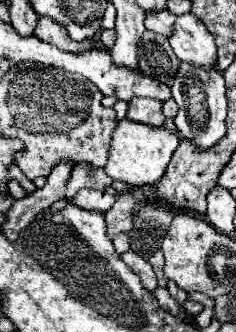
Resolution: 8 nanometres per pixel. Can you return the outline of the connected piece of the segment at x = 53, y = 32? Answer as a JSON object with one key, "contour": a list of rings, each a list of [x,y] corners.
{"contour":[[[40,17],[36,27],[34,27],[34,35],[50,45],[56,45],[60,51],[86,51],[86,49],[92,49],[94,43],[92,39],[88,39],[86,43],[74,43],[70,39],[70,35],[66,35],[66,29],[60,25],[60,23],[54,23],[52,19],[46,19],[46,17]]]}

